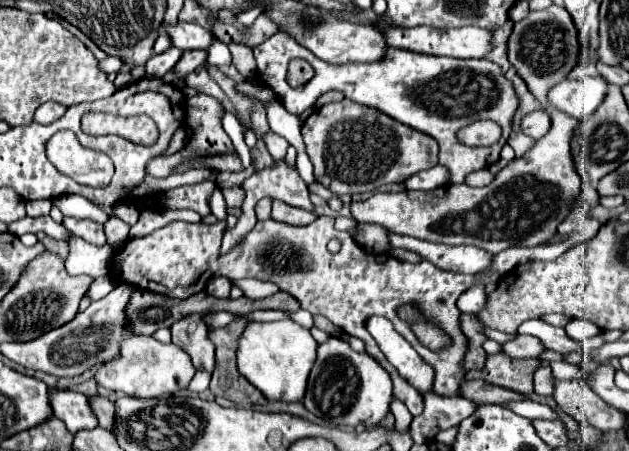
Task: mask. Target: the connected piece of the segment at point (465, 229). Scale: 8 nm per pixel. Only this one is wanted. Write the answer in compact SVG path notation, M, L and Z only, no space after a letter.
M549 114L551 128L549 132L537 140L537 144L521 158L509 162L495 180L485 188L471 188L467 184L445 184L427 192L379 192L365 202L351 202L351 216L359 222L373 222L383 226L389 232L401 236L413 236L427 242L441 244L473 244L491 254L499 254L511 246L539 246L549 242L557 234L557 226L567 218L573 198L581 194L581 178L575 174L575 166L571 162L571 130L579 124L579 120L565 114Z

